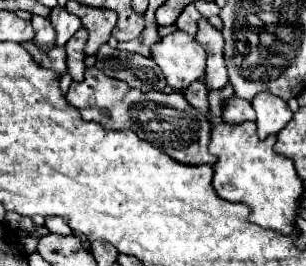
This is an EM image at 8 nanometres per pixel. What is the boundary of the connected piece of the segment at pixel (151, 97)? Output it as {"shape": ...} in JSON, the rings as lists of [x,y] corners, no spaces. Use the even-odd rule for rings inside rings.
{"shape":[[[89,67],[85,69],[83,81],[71,83],[65,99],[81,113],[83,119],[95,121],[105,129],[131,129],[139,135],[139,139],[159,147],[183,165],[201,165],[201,157],[211,157],[207,151],[211,123],[201,111],[189,105],[183,93],[143,93],[115,77],[107,77],[97,67]]]}

